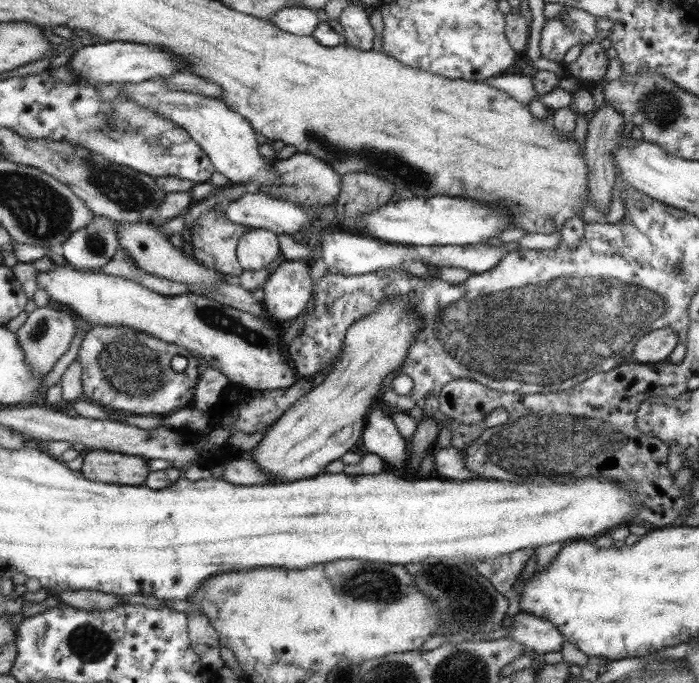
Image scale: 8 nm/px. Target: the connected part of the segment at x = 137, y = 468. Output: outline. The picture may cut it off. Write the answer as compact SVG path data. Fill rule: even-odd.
M101 450L83 452L83 476L93 482L105 482L115 486L143 486L147 480L149 468L137 456L121 456Z

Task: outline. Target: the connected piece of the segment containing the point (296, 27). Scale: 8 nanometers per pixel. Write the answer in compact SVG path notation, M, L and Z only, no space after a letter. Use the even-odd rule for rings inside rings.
M281 8L277 10L277 16L269 20L269 24L275 24L279 30L295 36L311 36L319 20L317 14L307 8Z

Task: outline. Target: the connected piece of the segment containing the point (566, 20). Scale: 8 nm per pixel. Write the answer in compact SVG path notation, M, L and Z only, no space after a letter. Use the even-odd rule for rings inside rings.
M567 8L567 12L557 20L545 20L541 30L541 56L563 64L563 56L571 46L591 44L599 40L601 34L595 26L595 18L587 12Z

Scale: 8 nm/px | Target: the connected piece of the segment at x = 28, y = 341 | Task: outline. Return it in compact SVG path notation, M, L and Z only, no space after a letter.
M49 304L49 306L35 308L33 312L29 312L25 324L17 330L15 336L17 336L21 350L25 350L25 362L29 362L29 368L33 370L33 374L37 374L37 378L45 378L47 372L57 362L57 358L67 352L67 346L77 328L75 324L77 320L73 318L73 314L61 306Z

